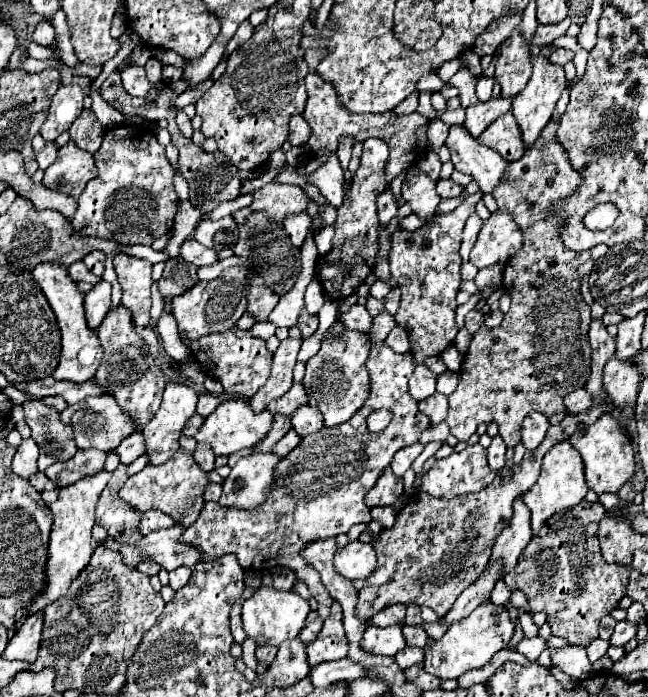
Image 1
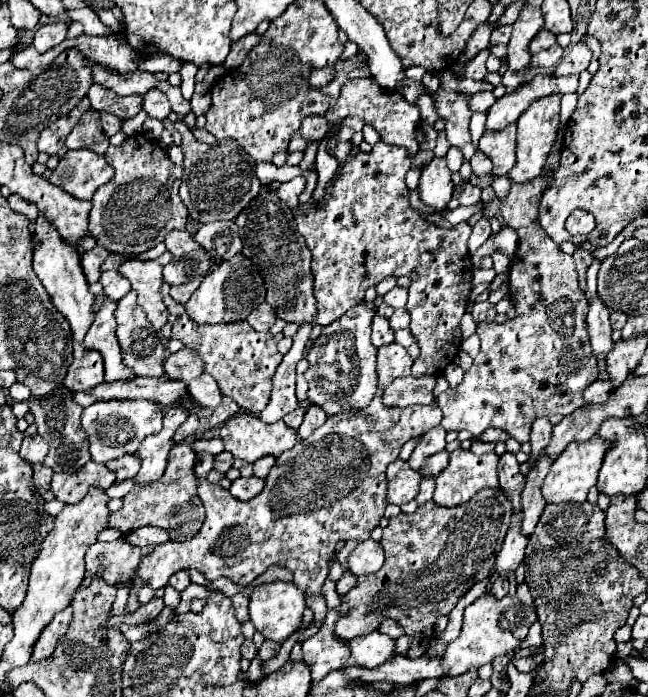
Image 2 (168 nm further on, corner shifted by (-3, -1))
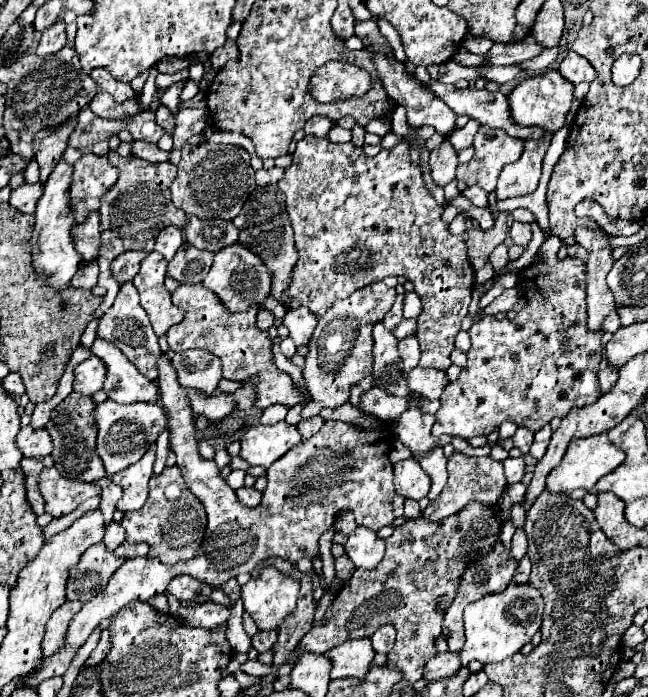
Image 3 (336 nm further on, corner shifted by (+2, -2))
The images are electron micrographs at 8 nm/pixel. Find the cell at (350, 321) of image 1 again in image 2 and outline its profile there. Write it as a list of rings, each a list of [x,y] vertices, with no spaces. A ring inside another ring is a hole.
[[[375,314],[375,316],[373,316],[373,322],[371,322],[371,328],[373,328],[371,338],[373,338],[373,344],[375,344],[375,346],[383,346],[383,344],[393,342],[393,330],[391,330],[387,318]]]

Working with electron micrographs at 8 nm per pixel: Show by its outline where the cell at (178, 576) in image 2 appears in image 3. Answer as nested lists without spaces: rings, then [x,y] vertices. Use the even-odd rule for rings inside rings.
[[[188,575],[174,577],[168,585],[168,593],[172,593],[178,601],[186,601],[188,607],[198,607],[212,599],[212,587]]]

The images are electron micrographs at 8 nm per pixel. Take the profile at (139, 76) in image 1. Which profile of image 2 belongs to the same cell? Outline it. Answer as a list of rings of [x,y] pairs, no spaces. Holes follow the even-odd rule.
[[[159,88],[147,90],[141,98],[143,98],[143,110],[145,110],[151,118],[163,120],[163,118],[169,116],[169,112],[171,112],[169,100],[167,100],[167,96],[165,96]]]

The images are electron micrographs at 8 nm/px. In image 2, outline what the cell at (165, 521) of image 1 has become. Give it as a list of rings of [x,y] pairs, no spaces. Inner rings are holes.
[[[141,526],[137,530],[133,530],[127,540],[131,544],[137,544],[137,546],[149,546],[149,544],[163,544],[165,540],[169,540],[169,532],[165,532],[163,528],[157,528],[157,526]]]

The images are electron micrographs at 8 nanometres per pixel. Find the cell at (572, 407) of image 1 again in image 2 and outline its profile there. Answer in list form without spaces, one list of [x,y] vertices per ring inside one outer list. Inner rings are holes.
[[[595,380],[585,388],[583,400],[585,404],[603,404],[609,398],[609,392],[613,392],[613,384],[609,384],[609,380]]]

